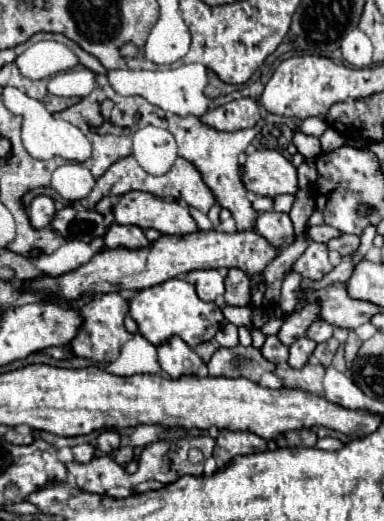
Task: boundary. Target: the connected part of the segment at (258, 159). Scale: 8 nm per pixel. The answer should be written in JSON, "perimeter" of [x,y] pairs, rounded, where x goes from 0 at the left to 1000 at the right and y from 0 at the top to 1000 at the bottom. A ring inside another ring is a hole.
{"perimeter":[[[669,286],[643,298],[633,321],[633,355],[643,367],[685,378],[768,370],[779,363],[773,324],[727,290]]]}

